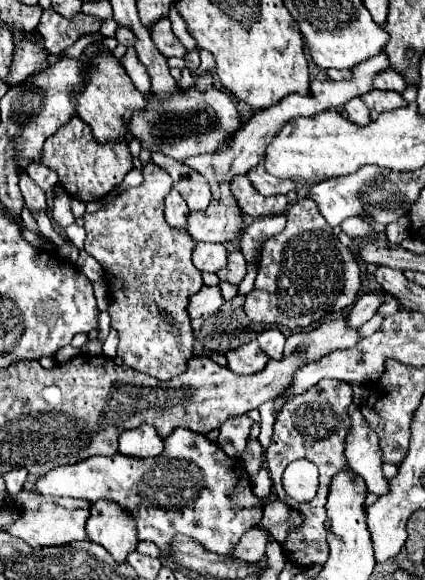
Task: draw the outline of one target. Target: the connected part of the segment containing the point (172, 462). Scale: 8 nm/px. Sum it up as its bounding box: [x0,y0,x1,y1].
[35,427,263,555]

